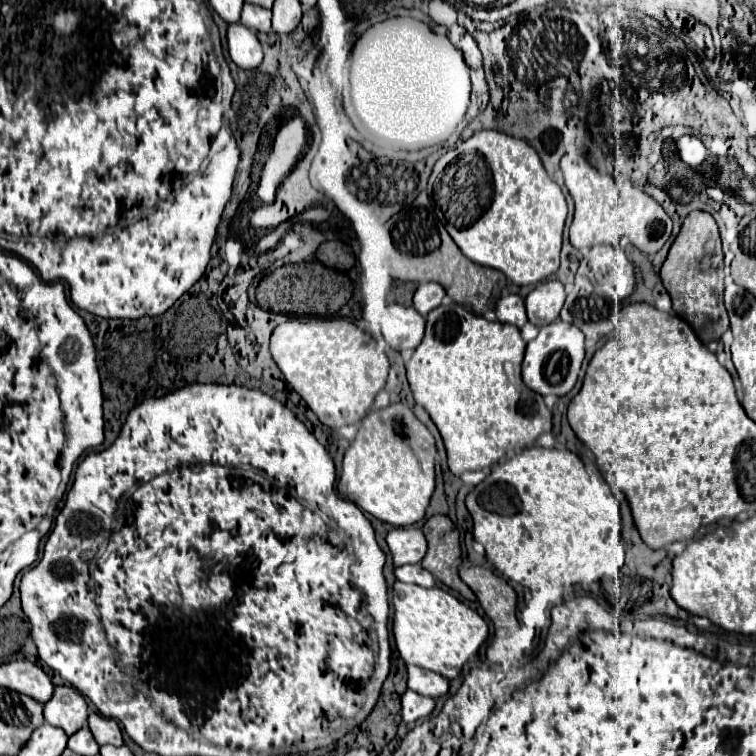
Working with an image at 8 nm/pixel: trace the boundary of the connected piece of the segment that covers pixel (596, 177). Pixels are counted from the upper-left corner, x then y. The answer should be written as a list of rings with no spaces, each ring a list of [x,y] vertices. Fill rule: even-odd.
[[[567,153],[561,159],[561,171],[575,201],[575,217],[569,233],[575,249],[589,249],[593,245],[619,245],[621,237],[629,237],[639,251],[649,255],[657,253],[665,245],[673,227],[669,215],[653,197],[633,187],[631,181],[623,179],[617,183],[613,175],[597,171],[579,153]]]

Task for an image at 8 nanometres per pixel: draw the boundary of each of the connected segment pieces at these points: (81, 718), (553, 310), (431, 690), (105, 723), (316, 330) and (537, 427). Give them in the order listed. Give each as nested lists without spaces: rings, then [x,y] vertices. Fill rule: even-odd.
[[[57,687],[53,697],[45,703],[45,721],[73,735],[87,721],[87,701],[73,687]]]
[[[557,279],[543,281],[539,283],[527,297],[525,297],[525,307],[527,307],[527,317],[535,327],[549,325],[559,317],[559,311],[565,301],[565,289],[563,283]]]
[[[409,665],[409,689],[427,695],[427,697],[443,697],[449,691],[449,679],[429,673],[425,669],[417,669],[415,665]]]
[[[91,713],[89,715],[89,729],[99,745],[107,745],[107,743],[115,745],[115,747],[123,745],[123,735],[121,735],[121,729],[115,719],[107,719],[103,715]]]
[[[292,317],[275,327],[271,335],[271,355],[285,375],[287,383],[305,399],[317,419],[329,429],[357,425],[373,405],[375,395],[385,387],[389,359],[379,349],[375,339],[345,319],[317,319],[317,317]]]
[[[441,305],[427,315],[427,329],[421,345],[415,349],[411,361],[407,363],[407,381],[411,385],[413,397],[431,415],[437,425],[449,459],[449,469],[453,475],[465,471],[489,469],[497,463],[509,449],[521,451],[531,447],[541,433],[551,431],[551,411],[547,409],[541,395],[533,393],[521,377],[521,361],[525,353],[525,341],[517,327],[487,321],[465,311],[461,305]]]

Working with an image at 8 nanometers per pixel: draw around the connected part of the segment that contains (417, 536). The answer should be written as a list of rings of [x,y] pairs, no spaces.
[[[397,527],[387,533],[387,545],[393,553],[395,567],[419,563],[427,553],[427,541],[419,527]]]

